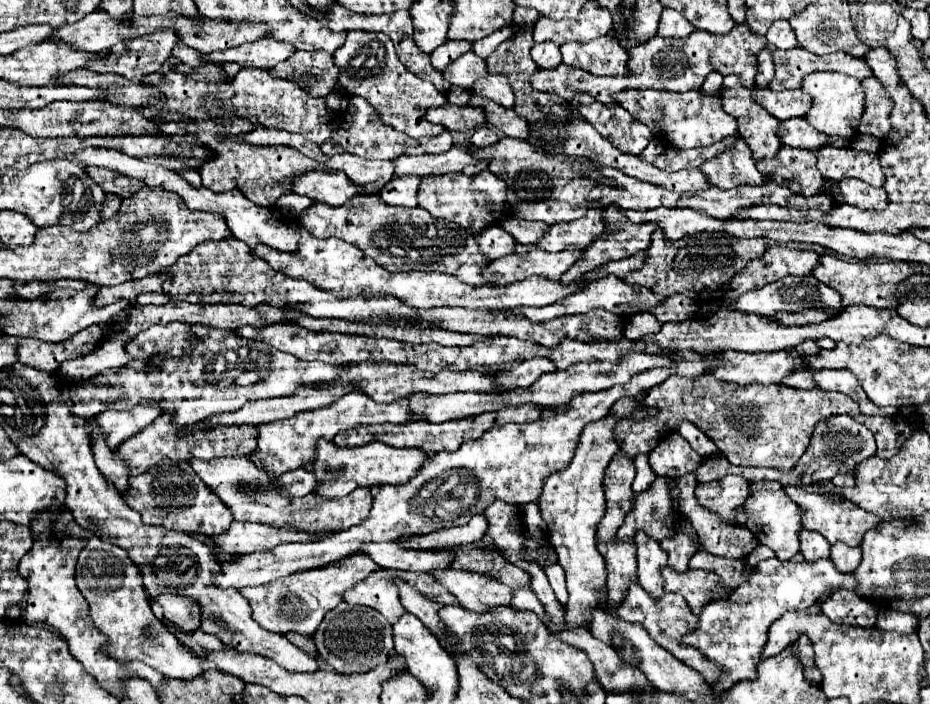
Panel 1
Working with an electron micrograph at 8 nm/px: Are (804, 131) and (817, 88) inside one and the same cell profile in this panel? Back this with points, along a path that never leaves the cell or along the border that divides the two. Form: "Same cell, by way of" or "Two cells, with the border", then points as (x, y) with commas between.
Two cells, with the border (805, 116), (810, 121), (810, 124), (821, 133), (827, 134), (829, 137), (851, 139)

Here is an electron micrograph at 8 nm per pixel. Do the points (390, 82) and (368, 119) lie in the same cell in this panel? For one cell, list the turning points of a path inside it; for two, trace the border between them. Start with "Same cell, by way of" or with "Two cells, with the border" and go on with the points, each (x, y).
Two cells, with the border (350, 96), (366, 98), (368, 102), (372, 103), (377, 113), (380, 113), (381, 121), (385, 125), (392, 126), (392, 128), (401, 130), (406, 134)

